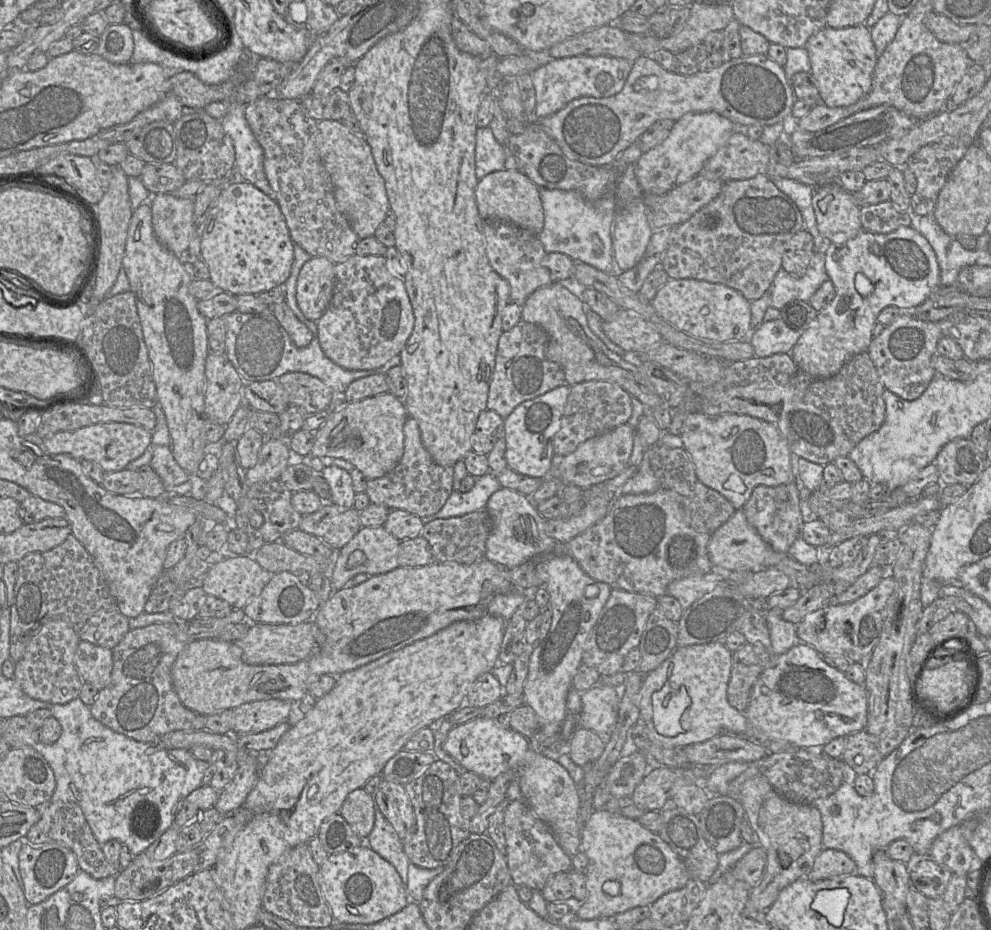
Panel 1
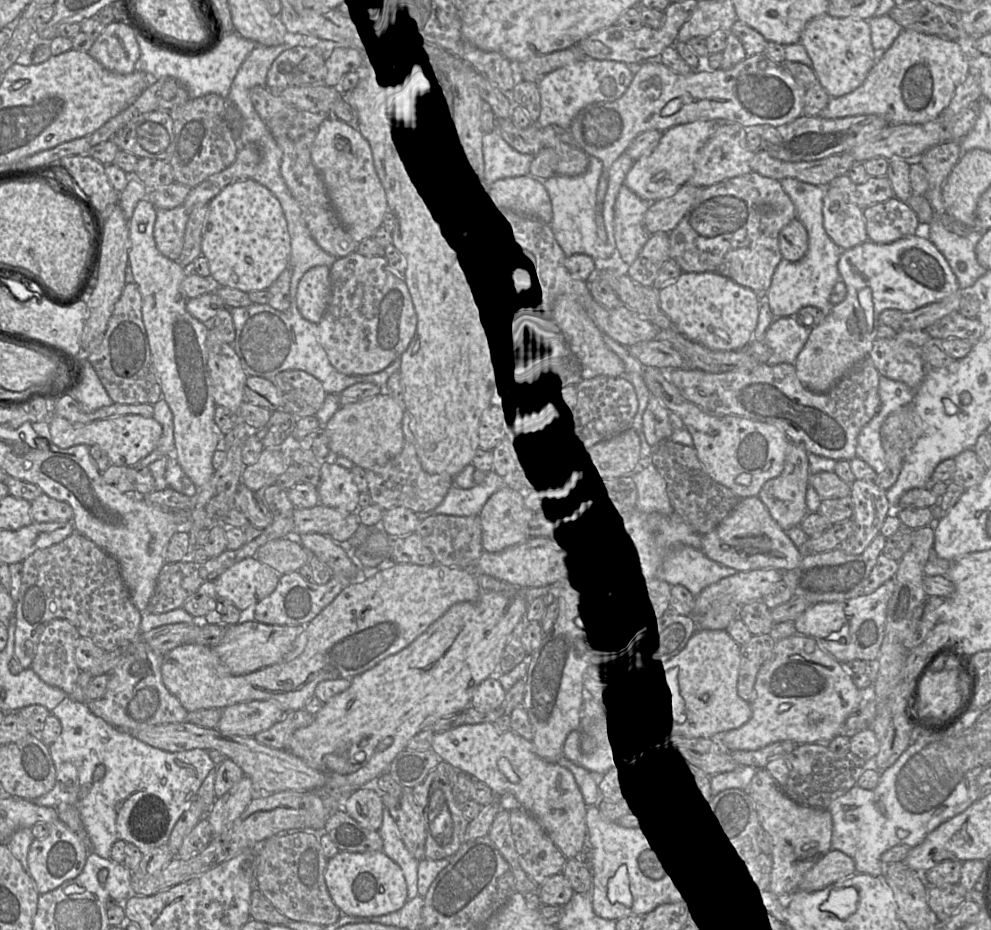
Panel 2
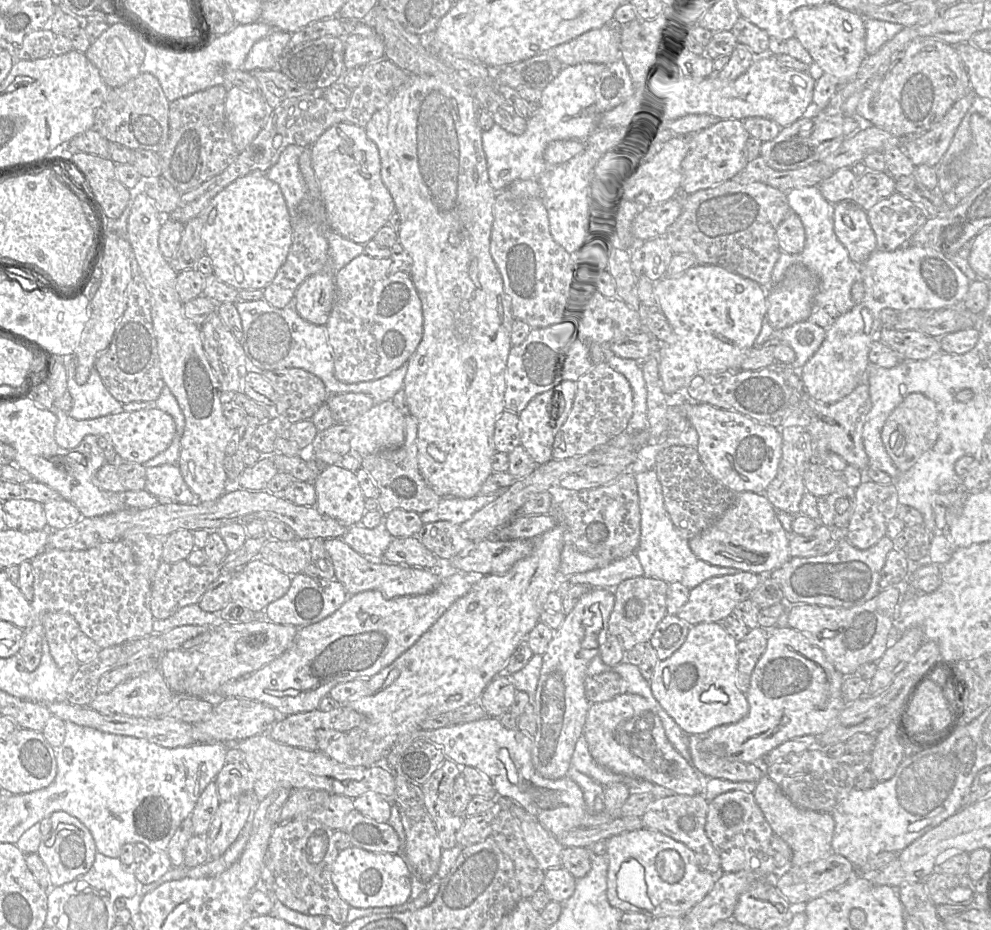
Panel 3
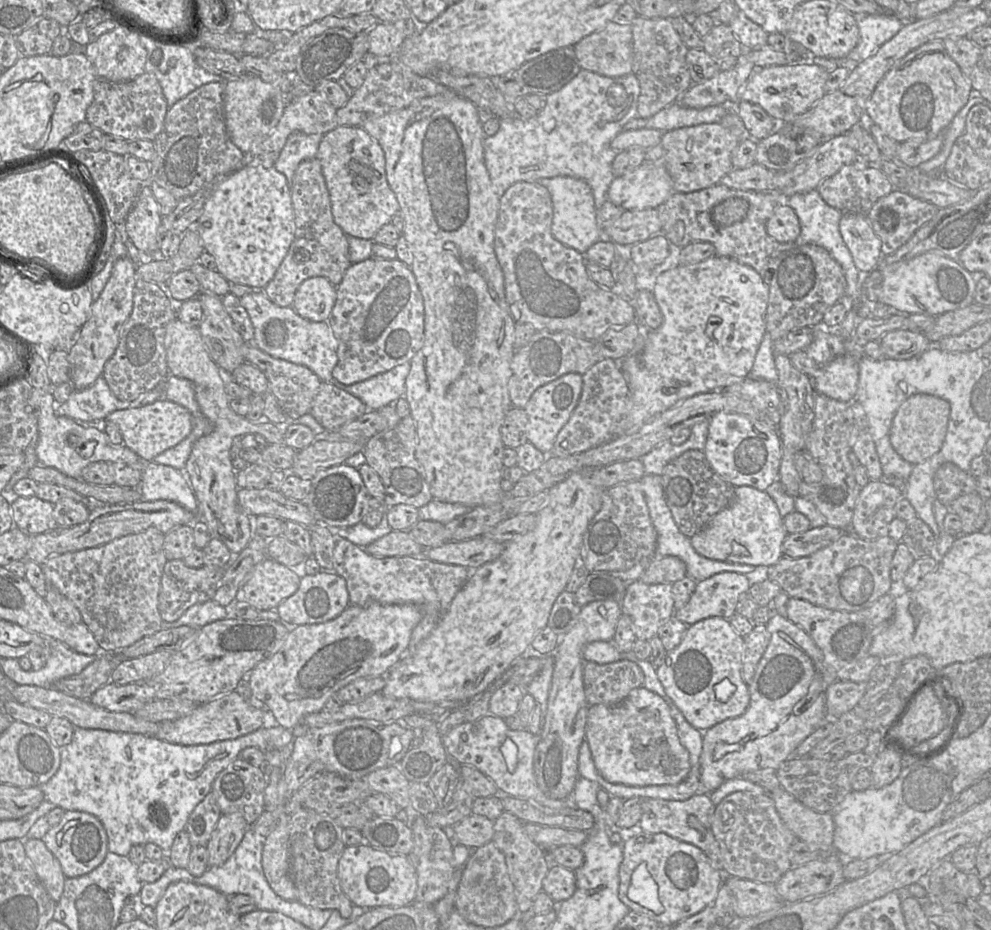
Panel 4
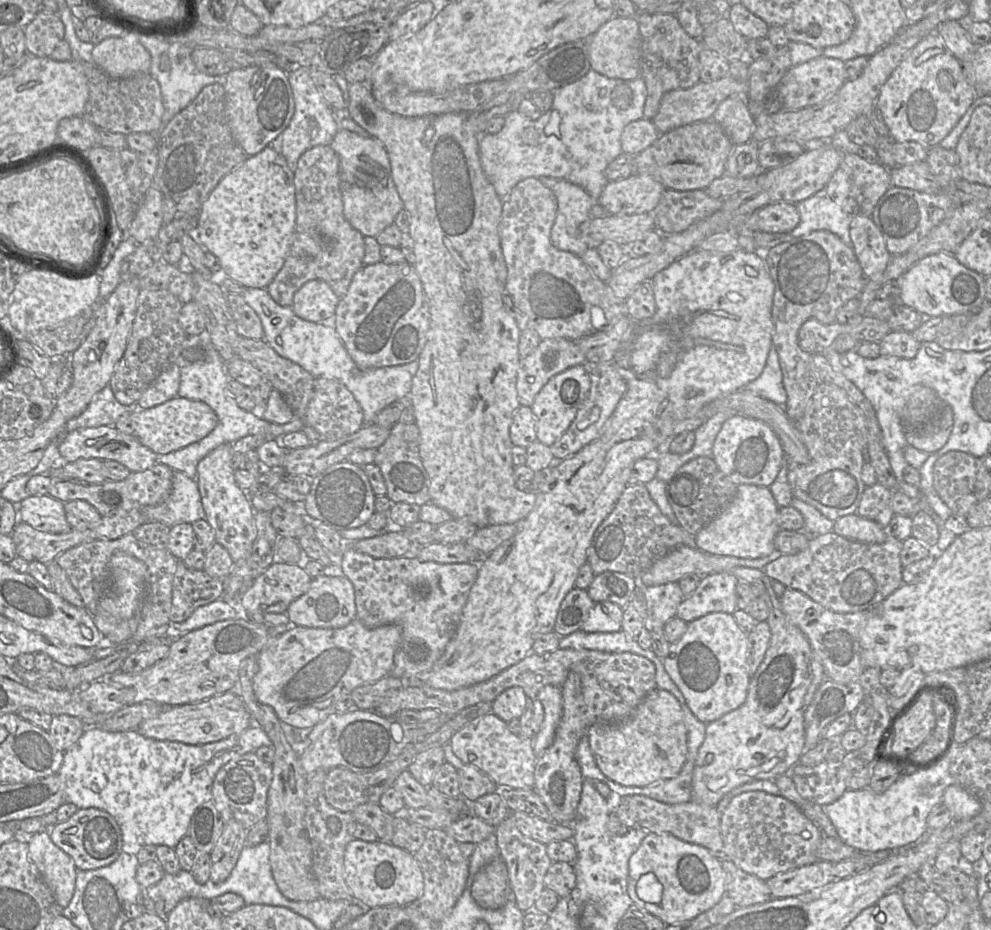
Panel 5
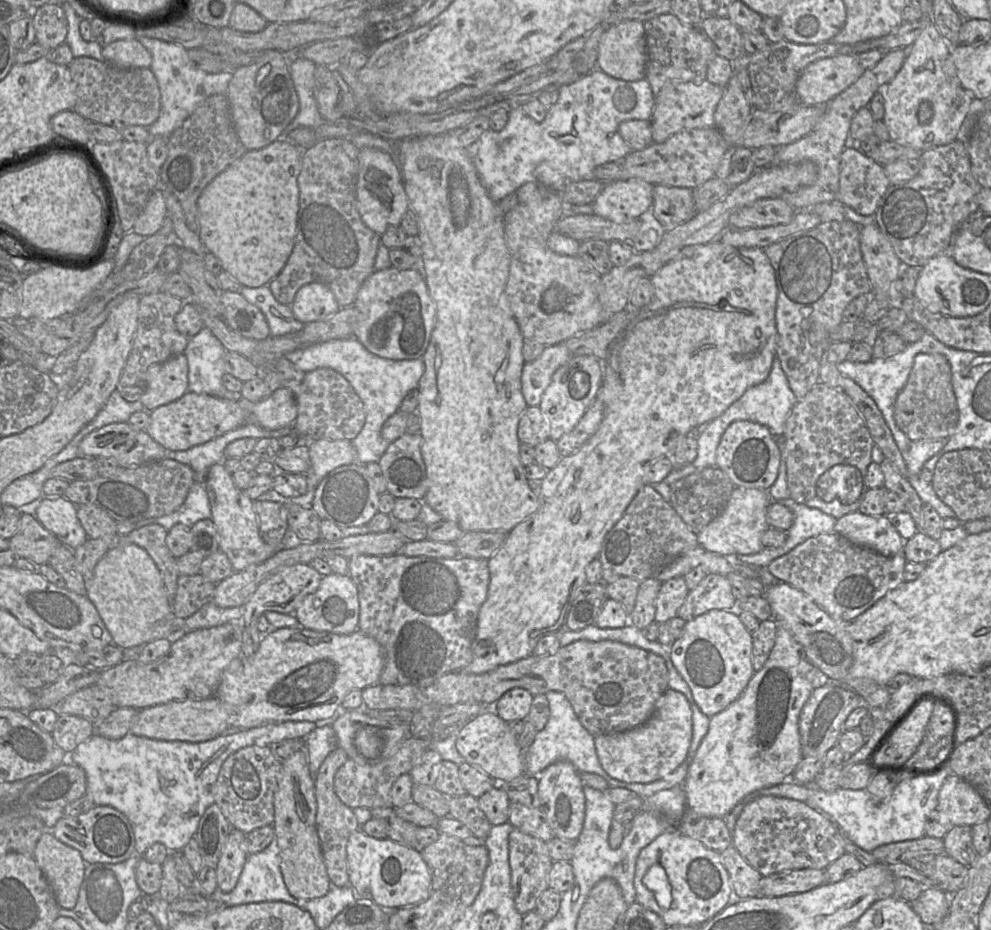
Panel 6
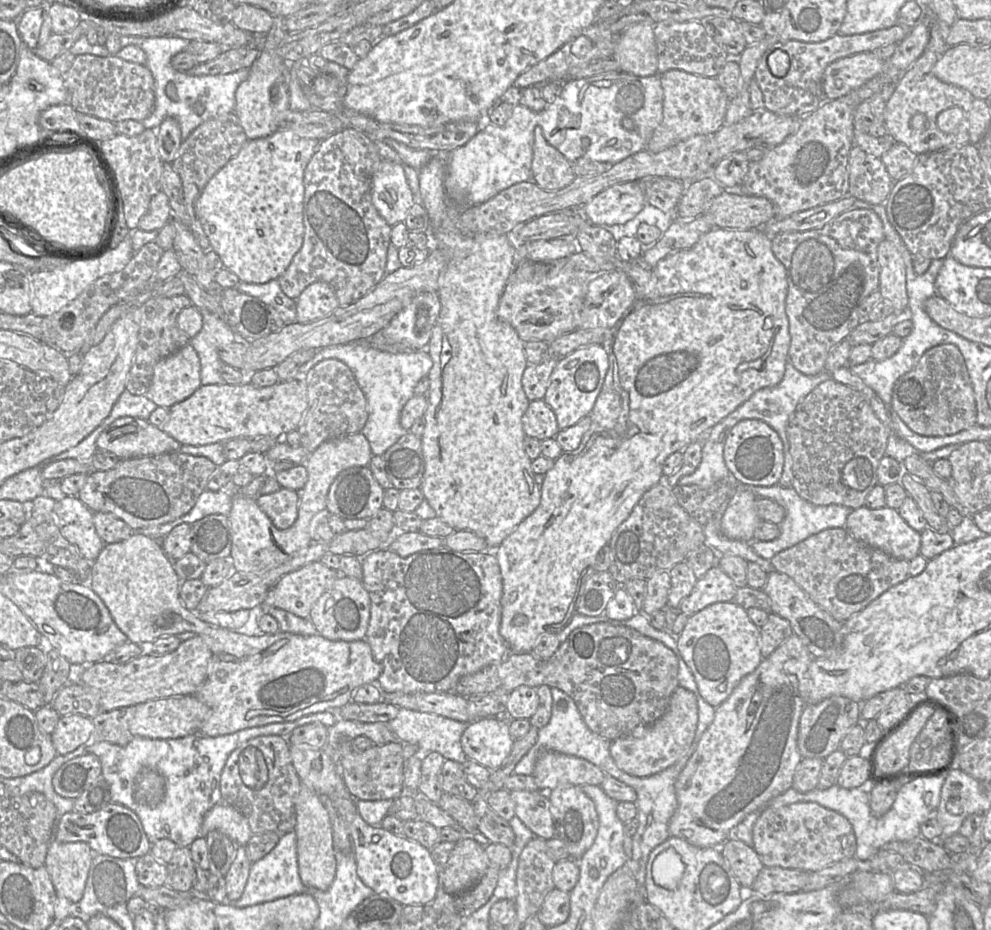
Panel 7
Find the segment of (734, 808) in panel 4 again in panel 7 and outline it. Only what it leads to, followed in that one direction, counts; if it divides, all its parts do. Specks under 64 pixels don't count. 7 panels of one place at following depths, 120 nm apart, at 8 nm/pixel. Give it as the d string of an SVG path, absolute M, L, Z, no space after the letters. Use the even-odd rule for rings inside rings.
M796 802L767 808L753 826L753 849L765 867L819 871L831 864L854 857L856 837L849 820L815 802Z

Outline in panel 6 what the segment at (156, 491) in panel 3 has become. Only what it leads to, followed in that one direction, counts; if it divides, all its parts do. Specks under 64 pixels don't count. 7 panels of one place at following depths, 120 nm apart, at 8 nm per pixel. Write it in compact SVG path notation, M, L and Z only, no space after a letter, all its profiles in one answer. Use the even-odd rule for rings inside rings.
M194 483L185 502L177 511L165 516L141 520L134 524L135 529L150 524L158 524L169 531L175 524L184 524L191 528L198 521L205 519L211 519L211 508L205 483Z

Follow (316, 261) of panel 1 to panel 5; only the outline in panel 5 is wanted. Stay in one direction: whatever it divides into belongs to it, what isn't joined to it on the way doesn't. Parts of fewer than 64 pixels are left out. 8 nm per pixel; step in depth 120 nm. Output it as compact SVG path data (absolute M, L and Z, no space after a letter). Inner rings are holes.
M314 279L295 292L291 308L304 320L327 323L334 318L339 301L340 298L324 280Z

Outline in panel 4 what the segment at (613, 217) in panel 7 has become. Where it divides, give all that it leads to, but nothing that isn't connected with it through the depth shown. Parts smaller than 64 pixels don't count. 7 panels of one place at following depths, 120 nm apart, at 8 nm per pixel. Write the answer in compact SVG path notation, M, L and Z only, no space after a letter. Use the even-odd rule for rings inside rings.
M644 162L633 171L615 177L608 200L624 211L656 209L673 193L673 180L661 164Z

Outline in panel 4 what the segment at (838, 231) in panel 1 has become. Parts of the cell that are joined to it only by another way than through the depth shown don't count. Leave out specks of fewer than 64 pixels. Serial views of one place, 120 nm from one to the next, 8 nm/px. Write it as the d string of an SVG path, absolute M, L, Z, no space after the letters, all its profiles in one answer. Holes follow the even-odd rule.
M843 213L839 231L859 271L869 274L880 263L881 239L864 214Z

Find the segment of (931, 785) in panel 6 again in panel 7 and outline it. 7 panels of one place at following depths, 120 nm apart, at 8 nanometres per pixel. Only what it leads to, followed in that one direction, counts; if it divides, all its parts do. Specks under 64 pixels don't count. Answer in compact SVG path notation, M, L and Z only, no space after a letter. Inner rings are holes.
M947 774L934 778L918 778L902 784L890 810L881 817L873 815L870 809L871 785L857 788L843 788L837 784L827 789L815 788L809 792L799 792L794 787L771 799L757 810L749 813L740 823L731 829L731 838L737 839L748 846L753 845L753 826L759 816L769 807L781 807L796 802L815 802L825 808L843 815L851 823L856 837L855 857L863 863L863 867L887 843L892 841L907 841L921 836L921 825L930 813L937 811L940 795Z

